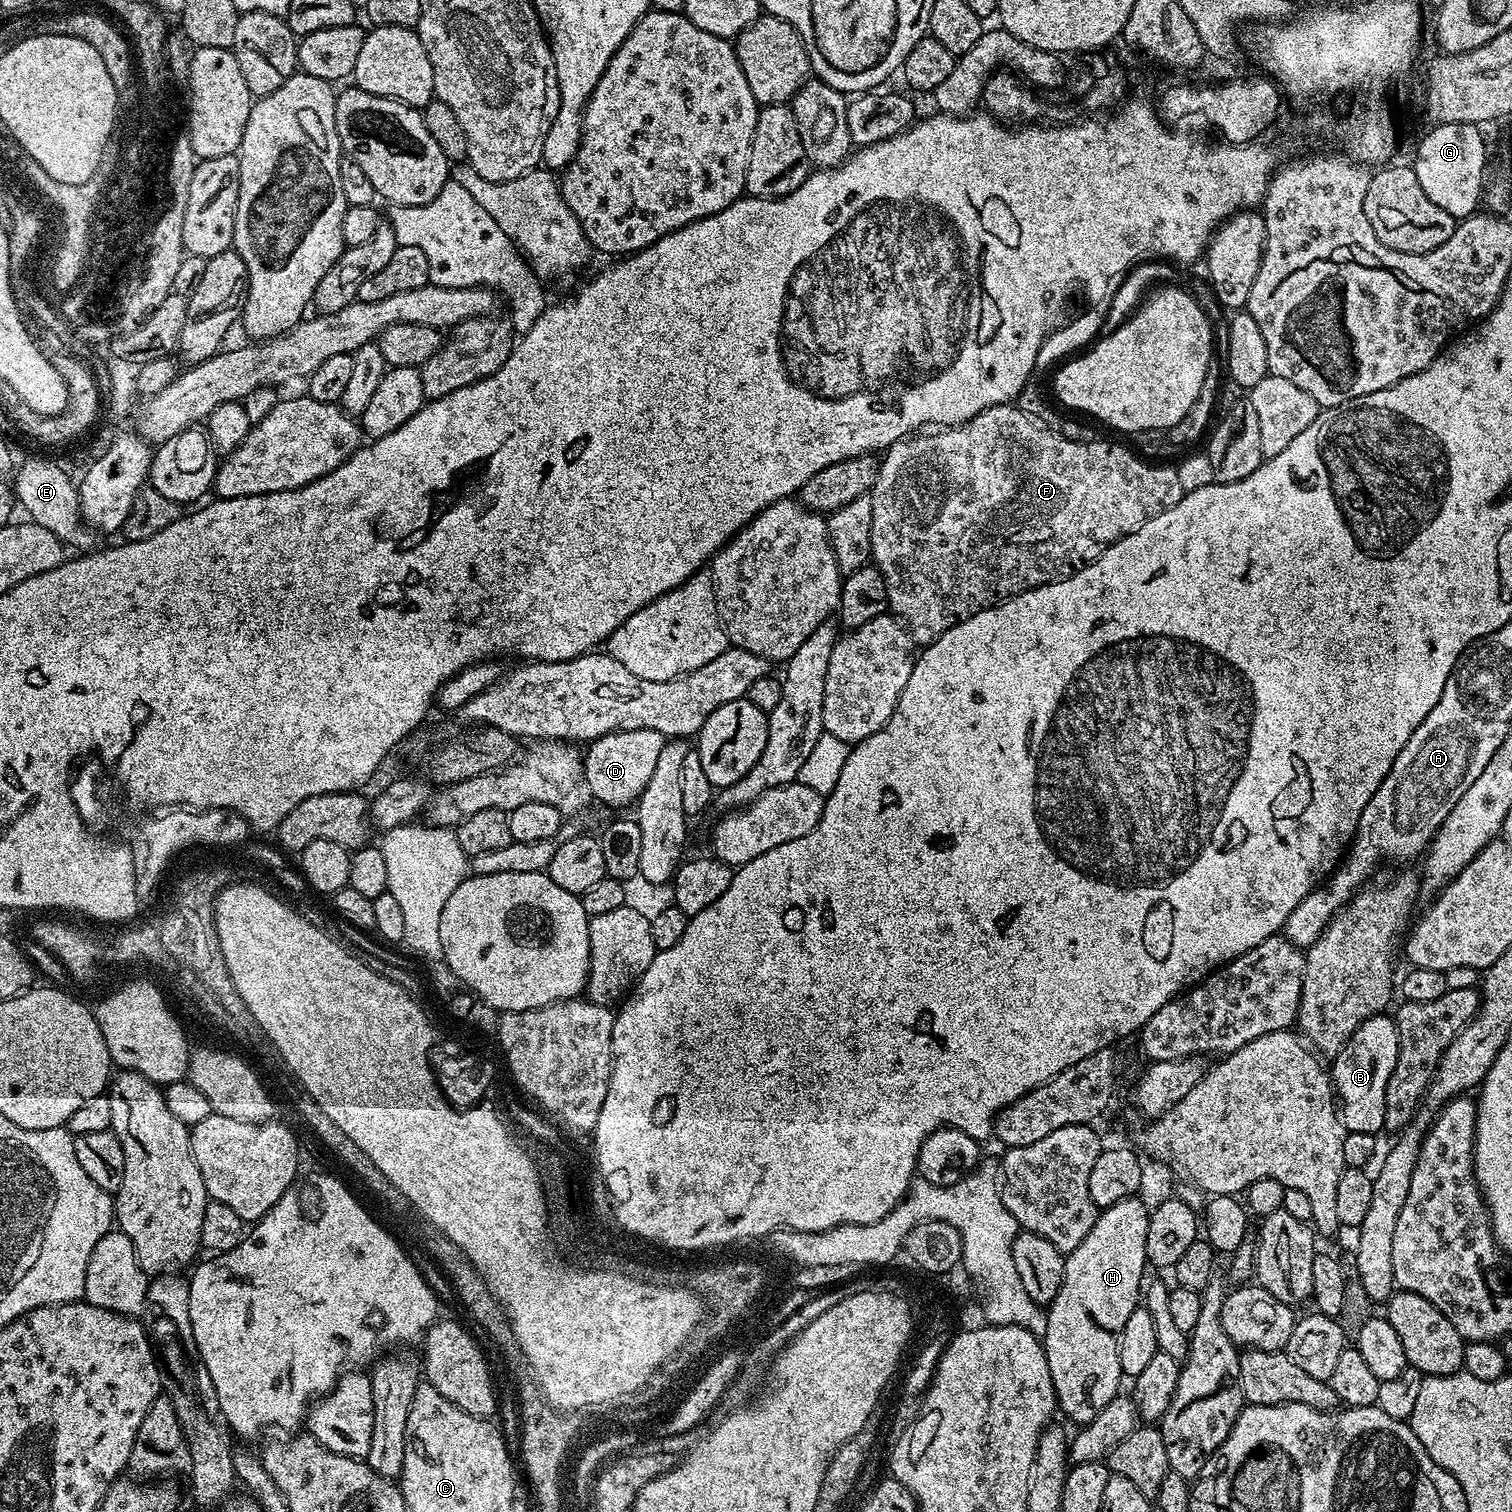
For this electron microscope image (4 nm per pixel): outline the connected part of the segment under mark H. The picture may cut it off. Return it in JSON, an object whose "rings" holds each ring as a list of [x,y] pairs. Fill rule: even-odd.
{"rings":[[[1140,1198],[1123,1200],[1103,1209],[1097,1215],[1090,1234],[1082,1238],[1073,1252],[1067,1253],[1062,1286],[1052,1303],[1047,1305],[1048,1325],[1042,1335],[1044,1353],[1050,1366],[1050,1378],[1054,1382],[1059,1411],[1065,1412],[1073,1420],[1073,1425],[1089,1424],[1095,1416],[1102,1414],[1102,1410],[1106,1410],[1106,1406],[1110,1406],[1112,1399],[1121,1391],[1120,1380],[1124,1371],[1118,1358],[1120,1338],[1117,1334],[1122,1326],[1126,1326],[1130,1314],[1134,1314],[1142,1300],[1149,1211],[1149,1205],[1144,1205]]]}

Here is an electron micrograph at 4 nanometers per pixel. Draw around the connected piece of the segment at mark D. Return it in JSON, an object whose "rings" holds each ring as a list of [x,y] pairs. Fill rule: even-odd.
{"rings":[[[622,730],[591,741],[587,745],[588,752],[586,748],[582,756],[583,787],[588,787],[589,794],[600,804],[609,804],[612,808],[635,805],[654,774],[654,765],[658,763],[658,754],[662,754],[665,739],[658,730]]]}

